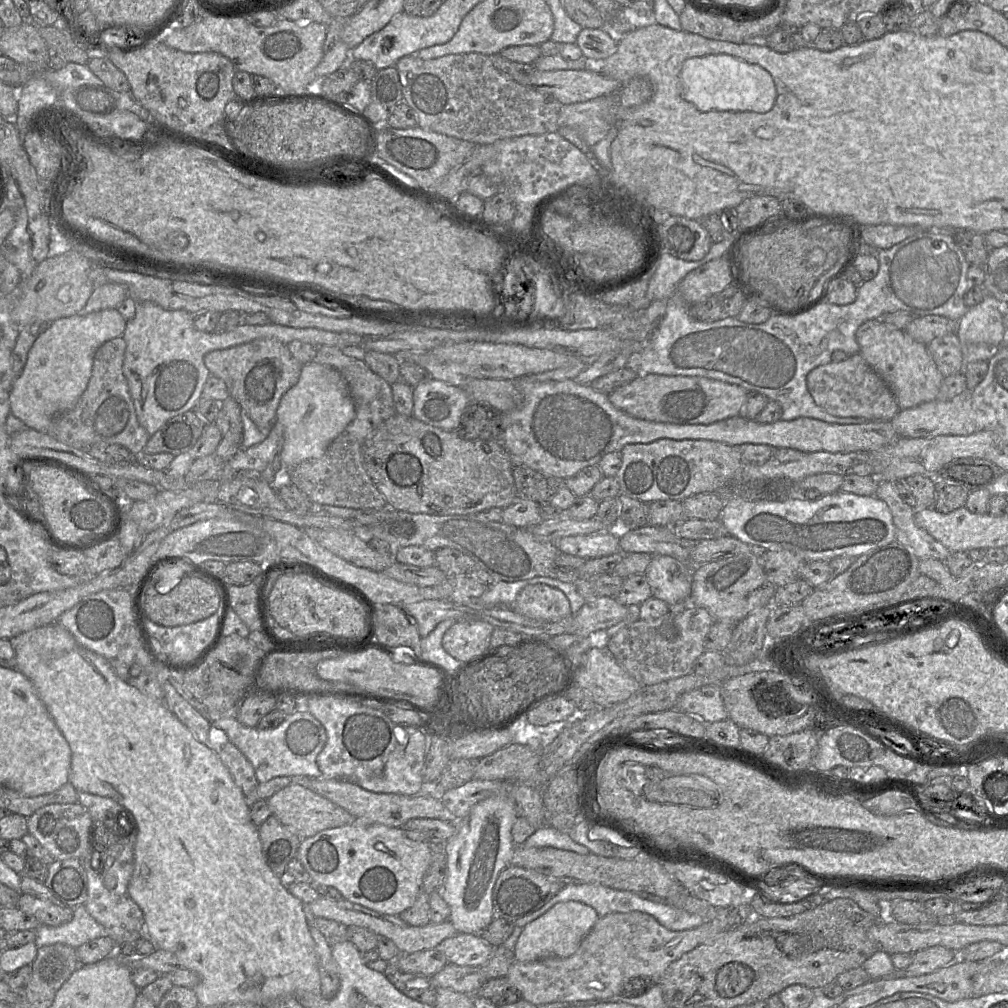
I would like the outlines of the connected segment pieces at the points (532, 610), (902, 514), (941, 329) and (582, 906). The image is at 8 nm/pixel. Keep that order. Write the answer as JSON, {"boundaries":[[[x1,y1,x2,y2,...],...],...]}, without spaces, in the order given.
{"boundaries":[[[546,584,525,587,517,596,513,610,520,615,543,622,556,622,572,615,566,595]],[[878,479,875,497,889,507,898,543,919,559,934,559,941,562,946,560,950,551,916,524,915,510,901,500,894,482]],[[927,315,914,318,905,332,915,341,927,345,933,339,955,332,958,322,939,315]],[[558,902,539,918,523,927,513,948,514,961,529,962,550,957,569,957,577,951,580,943,598,919,596,910,585,903]]]}

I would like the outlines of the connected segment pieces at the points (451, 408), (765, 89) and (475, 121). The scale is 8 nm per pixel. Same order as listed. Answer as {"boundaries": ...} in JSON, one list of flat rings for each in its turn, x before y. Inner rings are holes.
{"boundaries":[[[429,378,413,388,413,402,416,419,454,431,471,400,464,388]],[[728,54,689,58,680,72,682,97,702,112,709,111,770,111,777,98,771,74,757,64,748,63]],[[481,53,451,54,424,60,407,55,395,65,402,86,403,101,415,112,422,128,466,140,475,145,492,144,497,140,524,135,542,135,558,130,563,106,553,96,527,87,497,70,489,56]]]}

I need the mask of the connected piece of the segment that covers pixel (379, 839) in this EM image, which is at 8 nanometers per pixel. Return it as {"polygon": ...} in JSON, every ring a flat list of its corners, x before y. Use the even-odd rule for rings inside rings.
{"polygon":[[356,819,341,827,325,829,301,840,296,858,309,873,312,882,337,889,342,897,378,913,399,915,411,907,419,892,425,872,431,862,433,847,410,839,403,827,390,827]]}

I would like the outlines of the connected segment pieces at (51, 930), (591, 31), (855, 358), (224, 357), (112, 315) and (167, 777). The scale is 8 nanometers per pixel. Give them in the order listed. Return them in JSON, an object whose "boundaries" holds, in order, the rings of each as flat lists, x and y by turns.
{"boundaries":[[[85,905,73,909,71,921,59,926,41,924,35,933,38,948,62,943,77,949,88,941,108,936,108,930,88,913]],[[583,28,576,44,585,58,596,61,605,60,617,49,617,42,602,28]],[[860,353,848,356,840,362,831,361,817,366,806,377,807,389,815,403,827,413,844,418,863,418,868,421,890,421,900,408,894,394,881,376,864,360]],[[256,339,231,348,213,350,204,356,204,363,211,375,225,382,230,396,265,435,270,432,275,424,276,412,282,396,297,384,303,366,293,357,287,345,272,339]],[[118,309,79,313,52,321,35,340,22,373,12,383,11,413,28,428,46,433,58,414,77,404,91,377,95,352,106,341,123,336,126,322]],[[58,622,21,633,11,638,10,642,15,651,16,669,33,683,49,714,69,743,72,753,69,782,77,791,114,799,133,817,136,823,134,870,128,885,128,893,144,914,144,935,158,949,171,952,183,967,199,975,200,982,192,989,199,1004,224,1007,237,1003,251,1003,265,1007,269,1001,295,996,297,991,321,994,319,960,304,913,304,903,287,890,283,880,274,874,266,863,258,827,250,818,249,802,218,755,198,741,164,702,146,696,129,682,119,678,104,657,81,647,71,633]]]}

